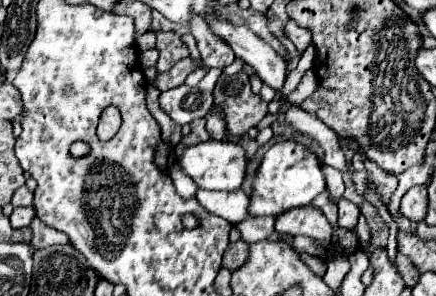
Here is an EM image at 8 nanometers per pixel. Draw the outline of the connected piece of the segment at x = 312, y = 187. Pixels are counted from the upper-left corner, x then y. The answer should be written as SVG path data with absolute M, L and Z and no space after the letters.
M278 141L262 157L262 163L252 181L250 215L278 217L294 207L310 205L310 201L316 195L320 195L324 189L326 189L326 181L324 181L324 173L322 173L318 157L296 141Z

